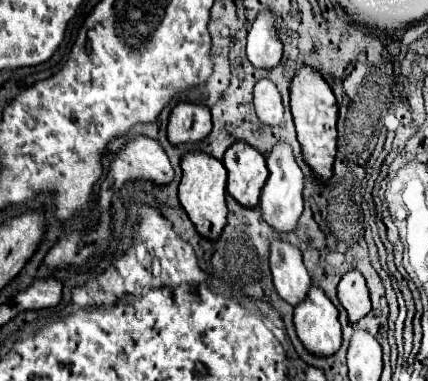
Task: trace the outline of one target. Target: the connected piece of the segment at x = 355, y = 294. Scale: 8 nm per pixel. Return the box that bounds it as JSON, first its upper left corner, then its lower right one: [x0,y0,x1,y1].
[337,270,371,322]

